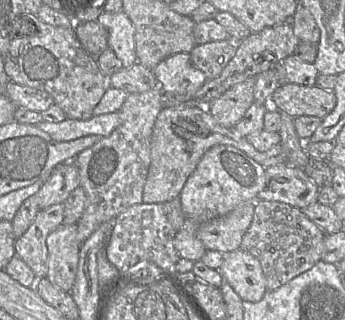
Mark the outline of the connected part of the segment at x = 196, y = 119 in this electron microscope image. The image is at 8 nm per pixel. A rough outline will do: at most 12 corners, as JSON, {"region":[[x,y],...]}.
{"region":[[164,107],[152,131],[142,202],[178,198],[202,156],[235,147],[264,168],[258,151],[206,107]]}

